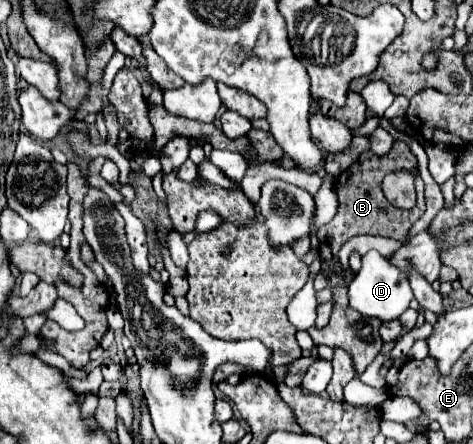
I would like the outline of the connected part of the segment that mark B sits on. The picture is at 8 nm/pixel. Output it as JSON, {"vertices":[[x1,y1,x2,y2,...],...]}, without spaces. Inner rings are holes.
{"vertices":[[396,140,392,150,384,156,374,156,372,152,362,152,360,160,350,166,348,170,338,176,336,184,336,196,338,196,338,212,336,216,324,224,318,232,318,244,320,244,320,258,322,268,330,268,336,274,344,274,340,262,338,262,338,250,340,246,350,240,354,234,372,234,372,236,386,236,394,240,406,240,408,230,414,226,414,222,424,214,426,200,424,200,424,184,420,178,416,178,416,192,418,192,418,204,412,210,400,210,382,194,382,178,392,170,416,170,416,156,410,152,408,144,402,140]]}

